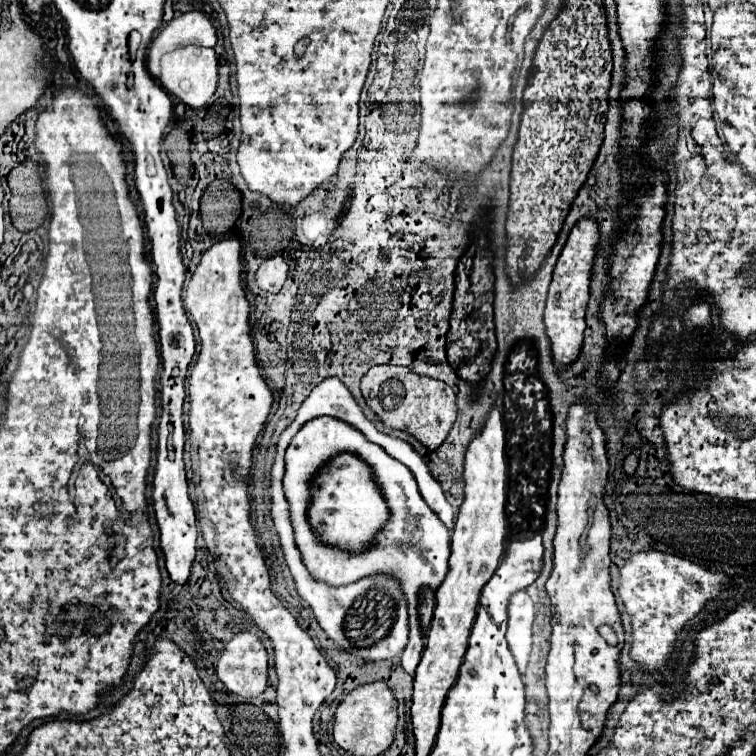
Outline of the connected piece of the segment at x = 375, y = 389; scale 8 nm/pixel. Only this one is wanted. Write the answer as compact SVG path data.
M391 364L373 366L361 378L361 392L363 392L367 406L373 412L377 412L377 416L387 426L415 436L429 450L435 450L437 446L443 444L445 436L449 434L449 430L457 418L453 388L445 386L441 380L419 376L405 366L403 368L391 366Z

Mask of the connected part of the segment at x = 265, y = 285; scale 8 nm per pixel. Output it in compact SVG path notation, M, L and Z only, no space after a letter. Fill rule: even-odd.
M276 255L266 258L259 270L255 272L255 284L271 294L277 294L287 278L287 264L281 256Z

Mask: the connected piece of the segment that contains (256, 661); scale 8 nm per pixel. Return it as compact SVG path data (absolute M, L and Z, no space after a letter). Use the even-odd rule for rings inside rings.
M238 633L225 646L215 670L229 692L255 698L267 686L267 650L257 635Z

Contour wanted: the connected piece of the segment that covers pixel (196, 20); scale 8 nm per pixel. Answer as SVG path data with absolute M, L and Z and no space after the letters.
M193 10L193 12L179 14L159 30L159 34L153 38L147 50L149 72L157 78L161 56L185 44L197 44L197 46L209 46L209 48L217 44L215 28L203 12Z

